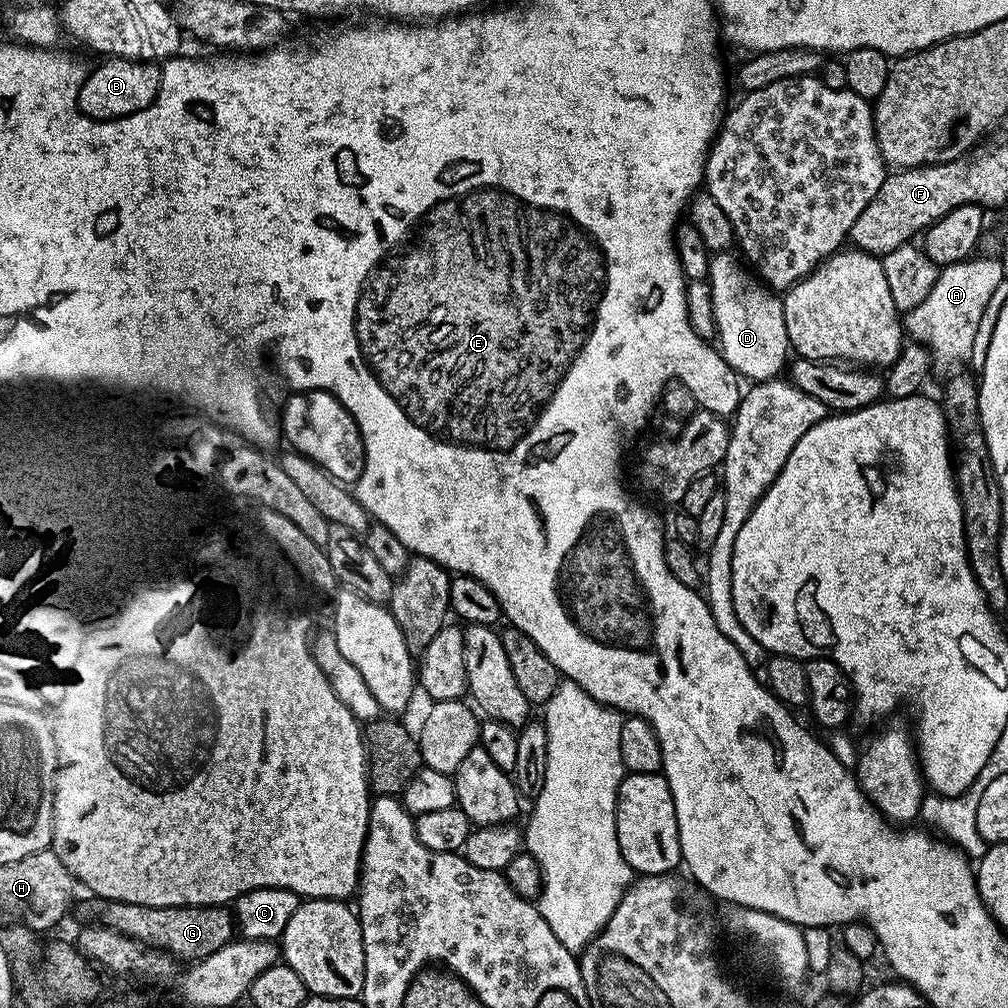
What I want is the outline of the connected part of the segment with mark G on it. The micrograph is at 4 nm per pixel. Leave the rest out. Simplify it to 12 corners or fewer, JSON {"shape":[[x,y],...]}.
{"shape":[[87,898],[92,916],[177,961],[232,943],[233,913]]}

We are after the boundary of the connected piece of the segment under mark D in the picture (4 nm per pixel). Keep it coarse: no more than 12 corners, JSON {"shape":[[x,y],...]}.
{"shape":[[731,251],[708,258],[718,351],[745,381],[790,360],[784,301]]}

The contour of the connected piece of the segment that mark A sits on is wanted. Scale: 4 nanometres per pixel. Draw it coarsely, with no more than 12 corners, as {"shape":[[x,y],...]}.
{"shape":[[999,257],[945,265],[901,317],[943,374],[969,361]]}

